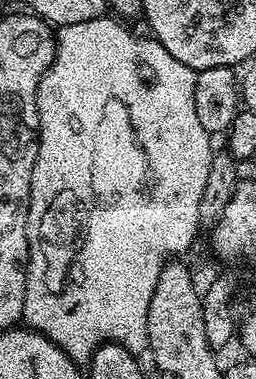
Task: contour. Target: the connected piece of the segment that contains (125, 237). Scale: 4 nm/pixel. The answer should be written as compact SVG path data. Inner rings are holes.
M103 16L88 20L84 24L72 24L57 31L58 52L48 72L40 80L38 89L38 155L32 168L32 192L26 231L30 263L26 273L24 292L25 325L45 338L51 338L73 362L89 363L94 350L105 342L118 342L138 356L148 346L148 304L152 304L152 294L156 292L156 280L167 262L182 253L194 242L200 227L200 200L204 196L204 184L208 184L208 168L216 161L215 151L210 151L212 136L200 125L196 117L194 85L196 71L188 64L180 64L168 48L159 44L157 37L136 38L125 30L114 16Z

